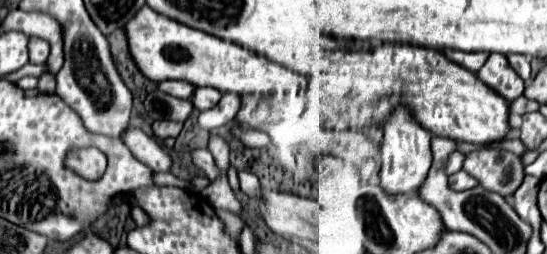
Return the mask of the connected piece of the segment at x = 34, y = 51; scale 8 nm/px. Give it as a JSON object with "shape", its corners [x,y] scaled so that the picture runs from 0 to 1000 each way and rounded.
{"shape":[[[60,150],[53,157],[53,244],[57,252],[79,252],[90,220],[90,165],[79,150]]]}

